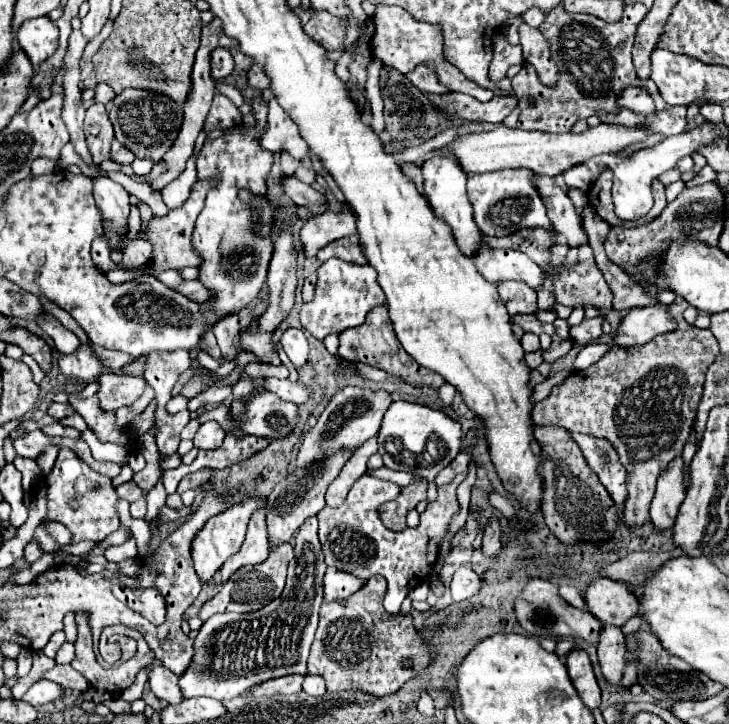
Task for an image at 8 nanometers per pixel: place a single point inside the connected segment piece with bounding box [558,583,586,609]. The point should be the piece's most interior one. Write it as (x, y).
(570, 594)

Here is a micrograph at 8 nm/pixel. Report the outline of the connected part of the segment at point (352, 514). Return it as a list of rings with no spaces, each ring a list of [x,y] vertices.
[[[362,475],[350,489],[346,501],[332,509],[324,507],[318,513],[320,525],[320,543],[326,557],[326,565],[336,567],[340,571],[352,573],[362,579],[370,579],[372,575],[384,575],[388,581],[388,593],[384,599],[384,607],[388,613],[398,615],[402,601],[408,597],[410,589],[418,585],[424,577],[430,575],[436,557],[438,557],[438,543],[446,533],[446,527],[454,513],[458,513],[460,505],[456,501],[456,487],[466,479],[466,475],[456,475],[452,483],[438,487],[438,501],[430,503],[430,507],[422,513],[422,525],[416,529],[404,529],[402,533],[394,533],[386,529],[378,517],[378,507],[394,495],[398,495],[398,487],[394,483]]]

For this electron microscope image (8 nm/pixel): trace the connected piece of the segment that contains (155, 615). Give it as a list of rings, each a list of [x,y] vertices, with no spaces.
[[[114,585],[114,595],[138,611],[142,617],[146,617],[154,625],[162,625],[166,619],[166,601],[156,589],[144,589],[144,591],[132,591],[124,585]]]

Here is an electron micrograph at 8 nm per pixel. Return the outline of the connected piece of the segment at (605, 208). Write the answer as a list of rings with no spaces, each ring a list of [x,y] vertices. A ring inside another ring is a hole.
[[[606,169],[600,175],[600,179],[592,185],[592,189],[588,191],[588,203],[590,203],[590,207],[596,209],[596,213],[604,221],[608,221],[614,227],[614,225],[622,225],[622,219],[618,219],[618,215],[614,213],[614,203],[612,203],[610,189],[612,189],[612,173]]]

